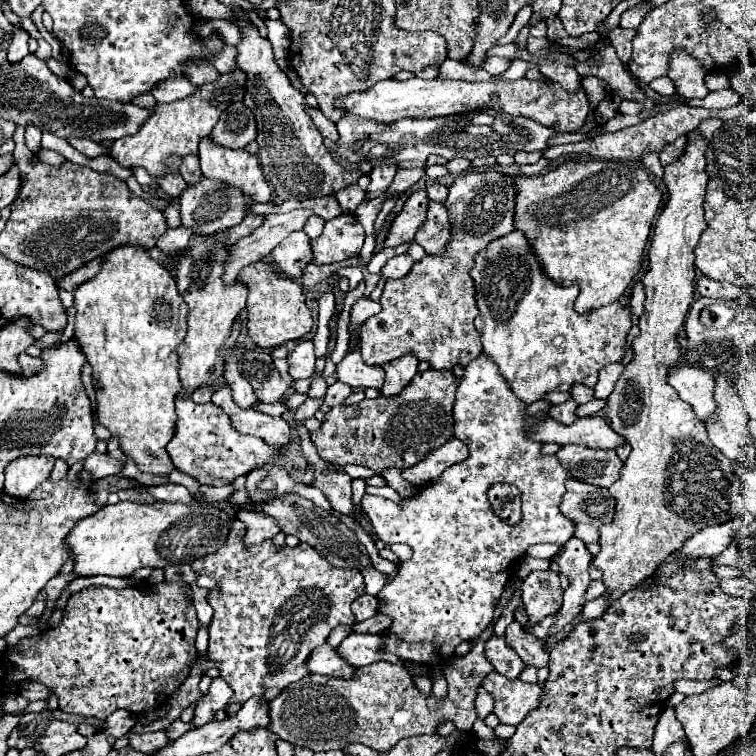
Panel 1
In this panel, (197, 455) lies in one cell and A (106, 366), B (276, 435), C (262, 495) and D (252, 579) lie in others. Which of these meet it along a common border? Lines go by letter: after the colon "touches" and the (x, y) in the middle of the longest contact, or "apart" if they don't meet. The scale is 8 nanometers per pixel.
A: touches (173, 434)
B: touches (239, 430)
C: touches (260, 466)
D: apart

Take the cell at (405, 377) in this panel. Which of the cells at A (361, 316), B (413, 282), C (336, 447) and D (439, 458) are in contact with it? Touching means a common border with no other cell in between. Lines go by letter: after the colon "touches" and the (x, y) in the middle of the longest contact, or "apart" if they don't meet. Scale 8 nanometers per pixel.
A: apart
B: touches (402, 356)
C: touches (402, 391)
D: apart

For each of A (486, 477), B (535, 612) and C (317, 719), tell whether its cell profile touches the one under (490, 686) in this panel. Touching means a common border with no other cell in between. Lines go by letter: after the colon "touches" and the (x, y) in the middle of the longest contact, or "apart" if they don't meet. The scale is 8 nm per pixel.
A: apart
B: apart
C: touches (486, 676)

